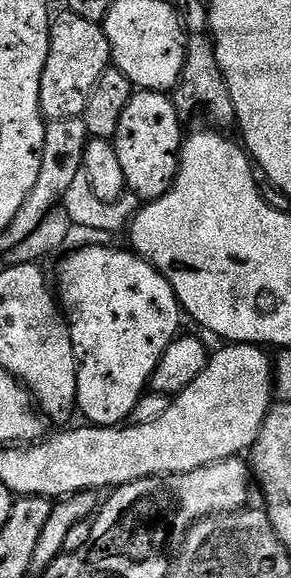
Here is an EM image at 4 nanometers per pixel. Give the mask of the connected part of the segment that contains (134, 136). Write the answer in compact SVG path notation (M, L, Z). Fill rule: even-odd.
M134 91L123 118L119 118L119 130L112 138L115 154L119 154L119 166L123 169L125 187L141 202L163 198L171 190L177 177L177 161L181 159L183 119L164 92Z

